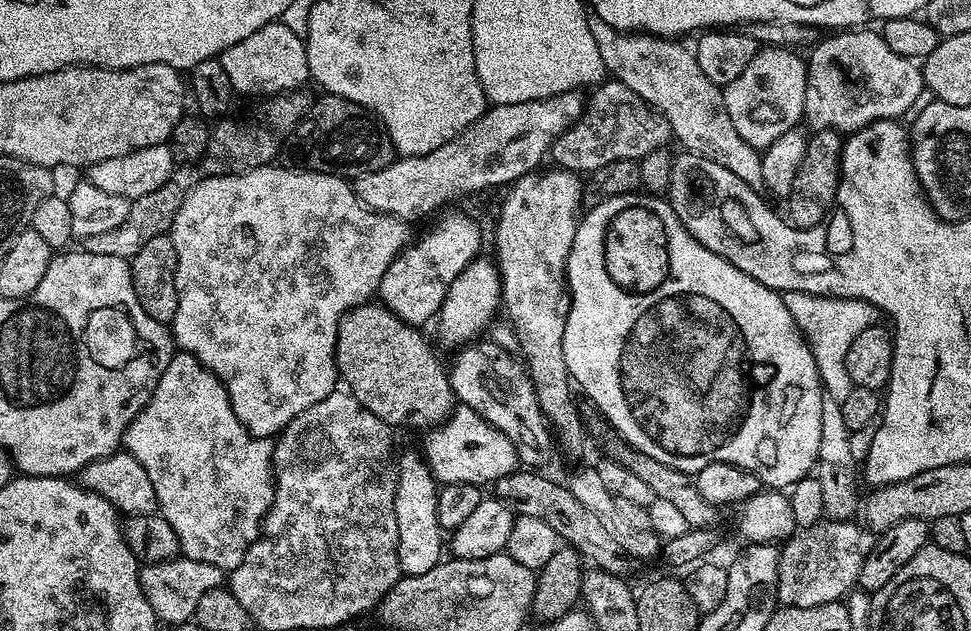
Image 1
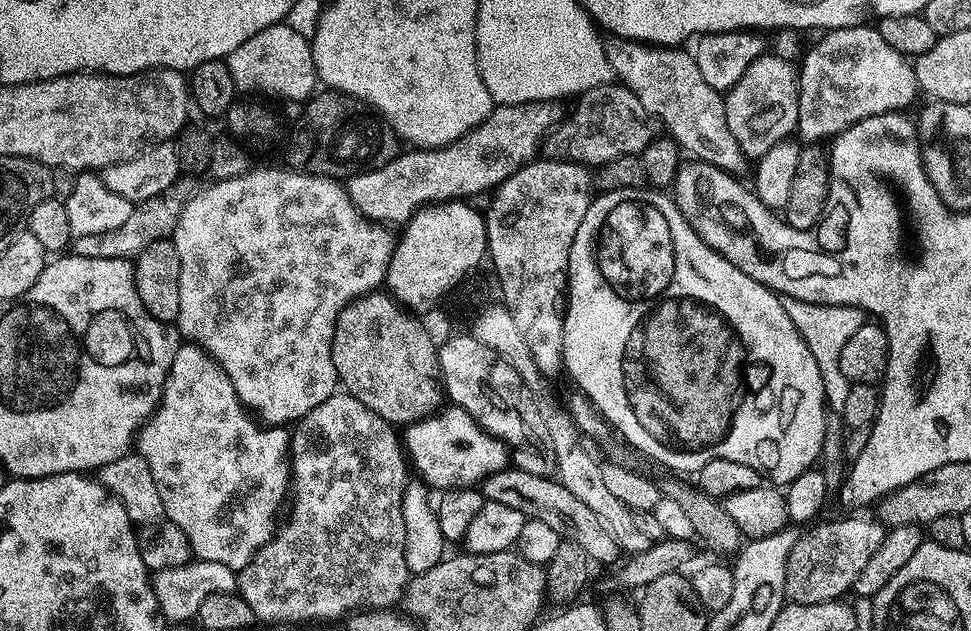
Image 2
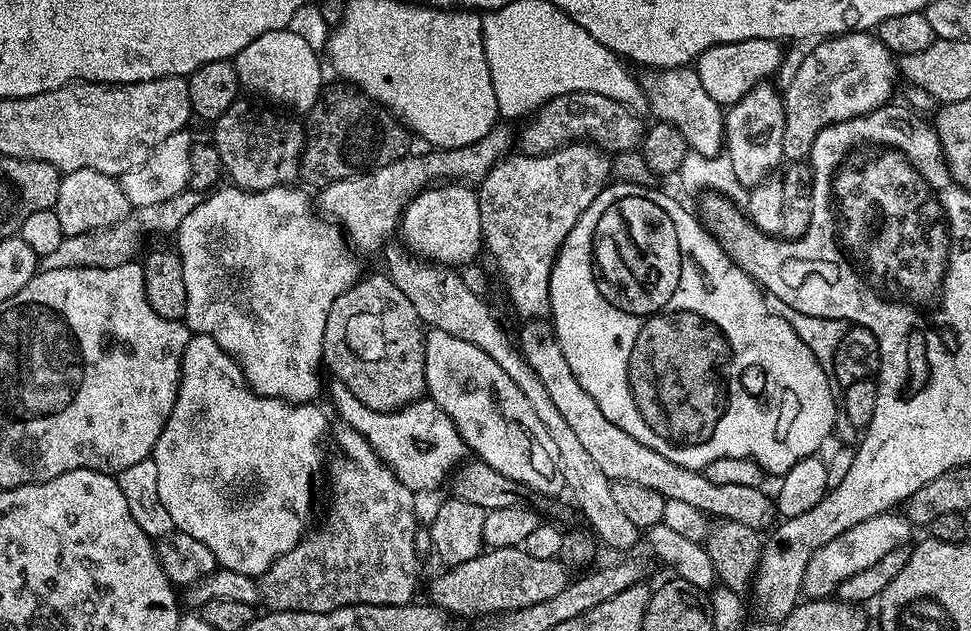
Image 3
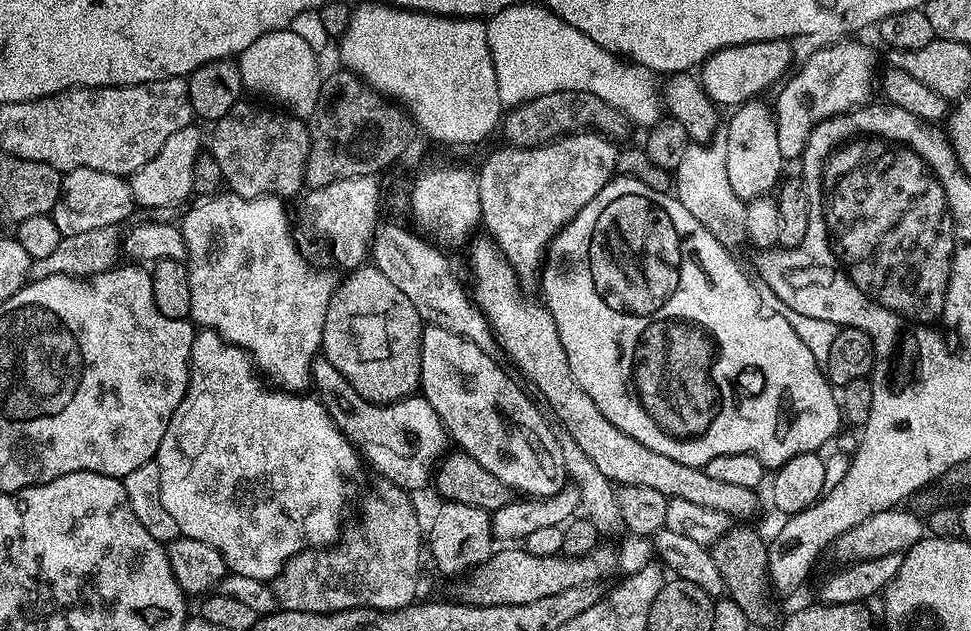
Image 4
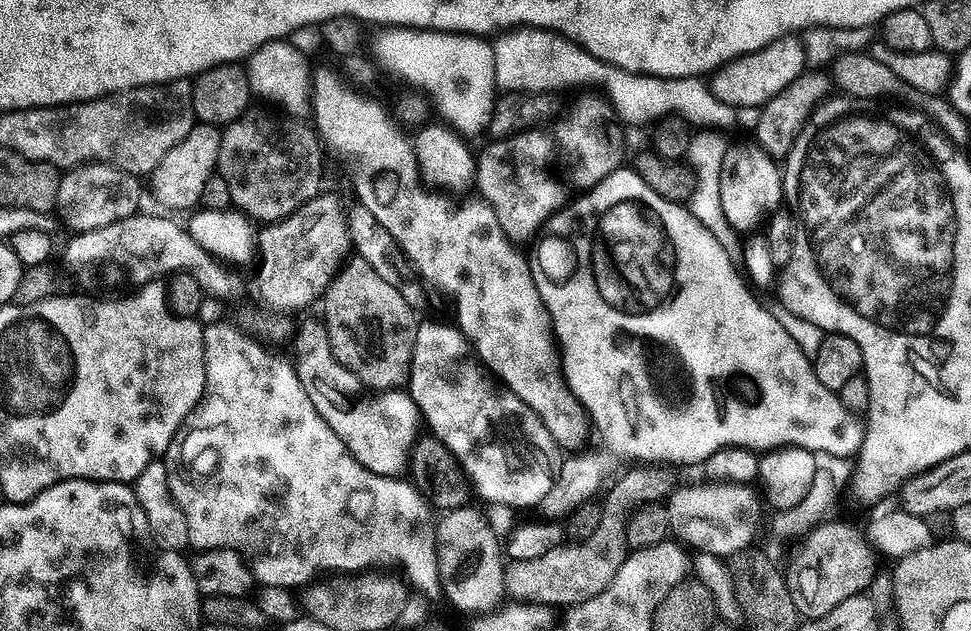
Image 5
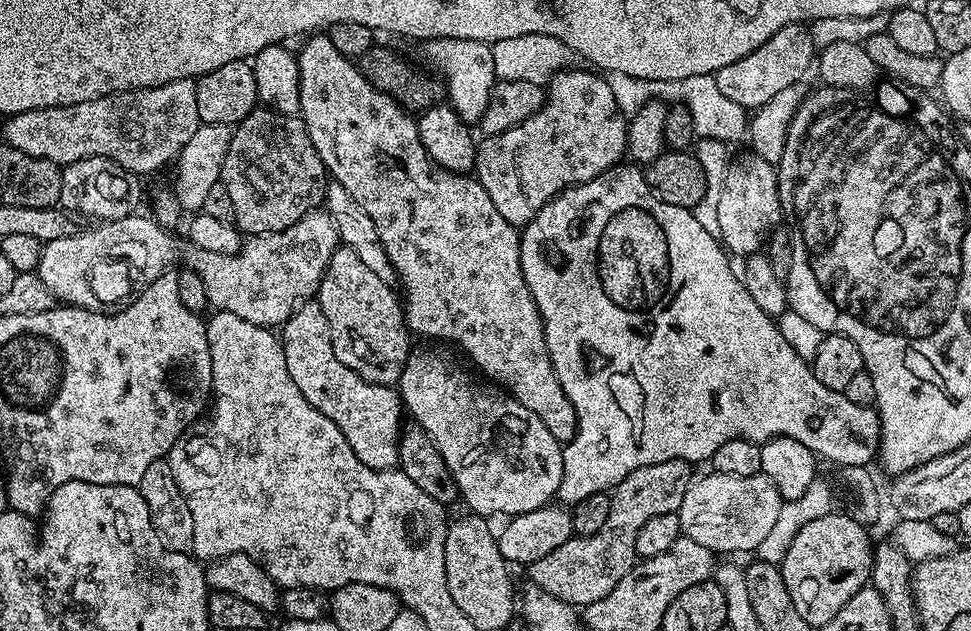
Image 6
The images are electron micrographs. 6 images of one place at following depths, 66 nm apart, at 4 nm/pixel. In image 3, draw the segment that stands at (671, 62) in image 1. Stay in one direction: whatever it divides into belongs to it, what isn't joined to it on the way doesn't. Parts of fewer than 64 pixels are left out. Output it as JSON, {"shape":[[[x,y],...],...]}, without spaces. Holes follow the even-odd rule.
{"shape":[[[685,66],[683,68],[661,68],[659,70],[653,71],[653,75],[649,78],[648,84],[646,80],[646,95],[648,97],[648,108],[650,112],[653,112],[655,119],[657,121],[664,121],[666,123],[672,124],[674,127],[677,127],[681,131],[682,137],[685,138],[689,149],[694,152],[698,152],[702,155],[708,156],[719,156],[721,155],[722,149],[724,148],[724,117],[726,115],[725,109],[718,102],[714,102],[714,98],[710,98],[710,94],[706,94],[706,90],[702,87],[702,82],[698,78],[695,67]]]}

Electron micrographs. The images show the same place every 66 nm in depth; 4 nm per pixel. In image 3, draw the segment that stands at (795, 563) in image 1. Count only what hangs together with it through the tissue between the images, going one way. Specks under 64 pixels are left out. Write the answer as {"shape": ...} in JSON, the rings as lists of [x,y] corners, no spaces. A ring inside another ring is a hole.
{"shape":[[[895,511],[883,512],[881,516],[866,518],[866,522],[858,522],[858,526],[850,526],[836,538],[812,552],[806,562],[806,572],[801,576],[801,593],[810,600],[822,600],[831,597],[839,589],[841,582],[853,576],[858,570],[874,566],[878,558],[886,558],[890,550],[905,547],[909,542],[908,535],[914,532],[914,526],[907,516]]]}

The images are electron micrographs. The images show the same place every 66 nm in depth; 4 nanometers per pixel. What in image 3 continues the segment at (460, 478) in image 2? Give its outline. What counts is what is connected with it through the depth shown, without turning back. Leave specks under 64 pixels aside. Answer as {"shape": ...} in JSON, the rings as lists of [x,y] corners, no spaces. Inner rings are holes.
{"shape":[[[333,383],[332,404],[343,423],[356,432],[361,432],[381,460],[391,468],[392,473],[414,494],[421,494],[427,488],[436,488],[449,479],[450,473],[465,459],[466,445],[458,434],[454,422],[431,398],[415,400],[396,412],[375,412],[370,410],[346,386]]]}

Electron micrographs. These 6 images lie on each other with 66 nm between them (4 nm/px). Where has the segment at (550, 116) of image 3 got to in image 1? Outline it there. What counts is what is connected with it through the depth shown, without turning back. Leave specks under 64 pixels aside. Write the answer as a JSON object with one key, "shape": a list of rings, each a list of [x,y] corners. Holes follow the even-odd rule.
{"shape":[[[605,79],[595,85],[591,92],[592,97],[587,97],[584,111],[551,146],[551,159],[556,159],[553,161],[559,167],[577,174],[593,174],[600,167],[619,159],[639,162],[655,148],[663,148],[668,144],[667,140],[673,139],[672,128],[666,118],[621,80]]]}

